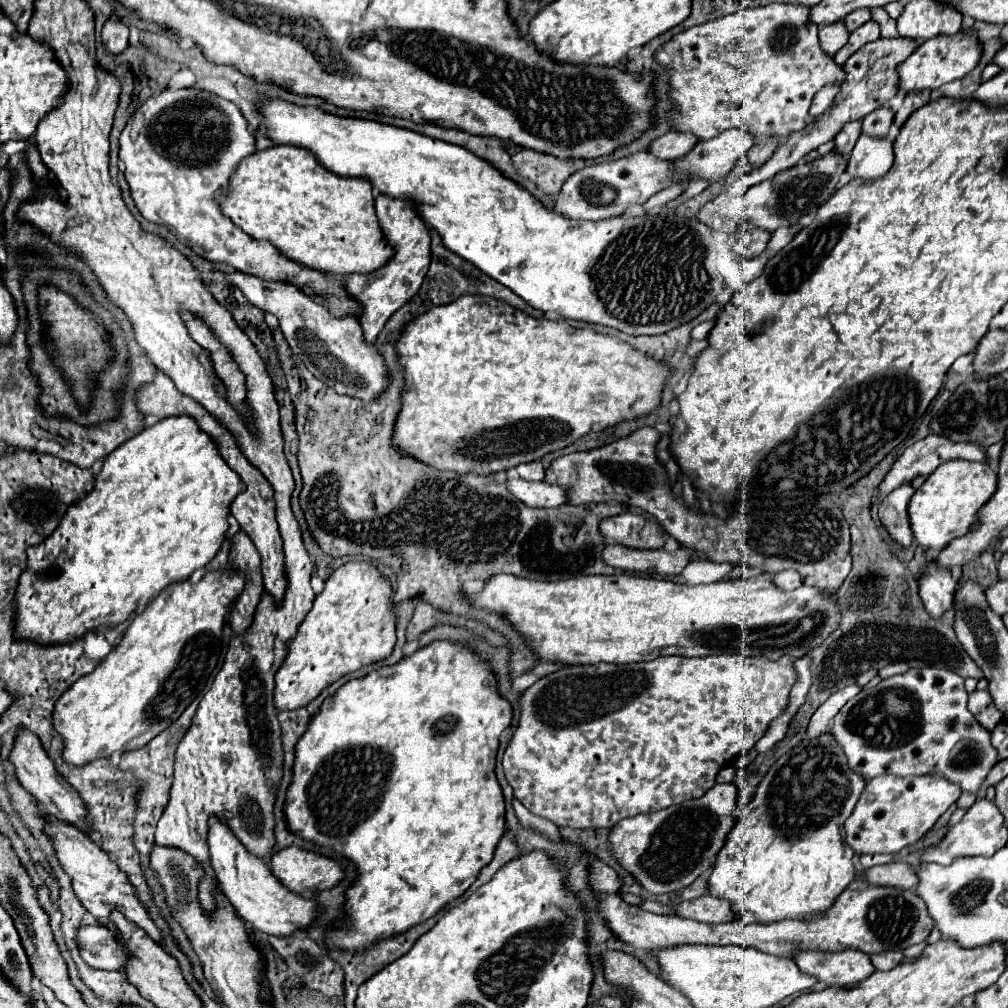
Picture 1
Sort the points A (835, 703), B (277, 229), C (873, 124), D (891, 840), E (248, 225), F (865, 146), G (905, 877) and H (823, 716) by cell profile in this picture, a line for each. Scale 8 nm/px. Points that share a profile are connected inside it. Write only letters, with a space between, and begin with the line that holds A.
A H
B E
C
D
F
G

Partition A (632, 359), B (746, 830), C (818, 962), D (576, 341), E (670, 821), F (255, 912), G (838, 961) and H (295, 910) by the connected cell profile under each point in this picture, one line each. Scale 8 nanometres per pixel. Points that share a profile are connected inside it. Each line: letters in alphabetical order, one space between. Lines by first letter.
A D
B
C G
E
F H

